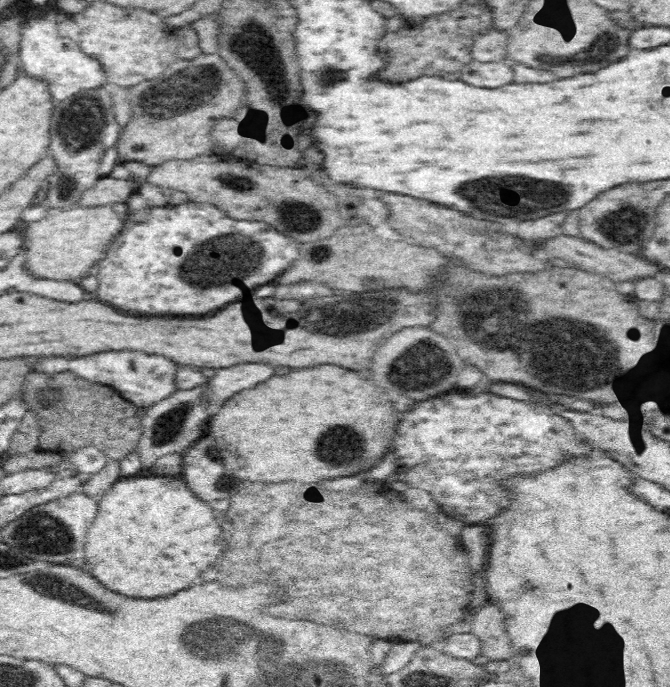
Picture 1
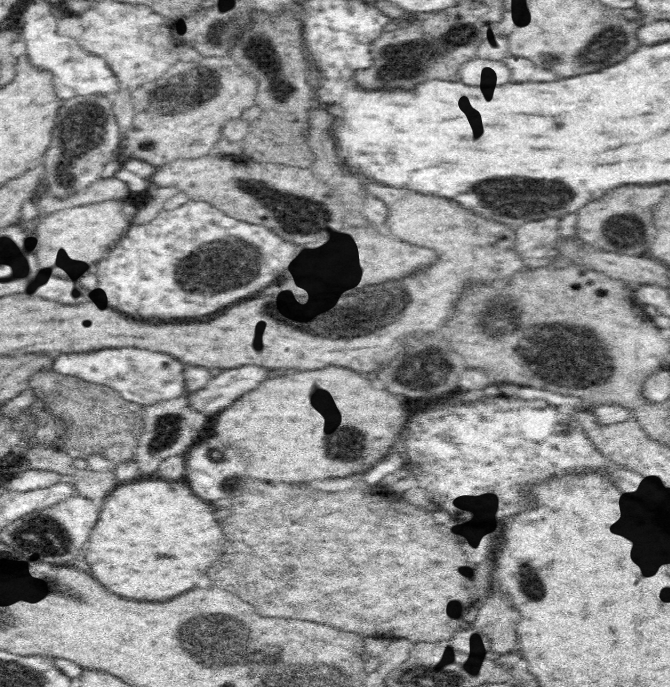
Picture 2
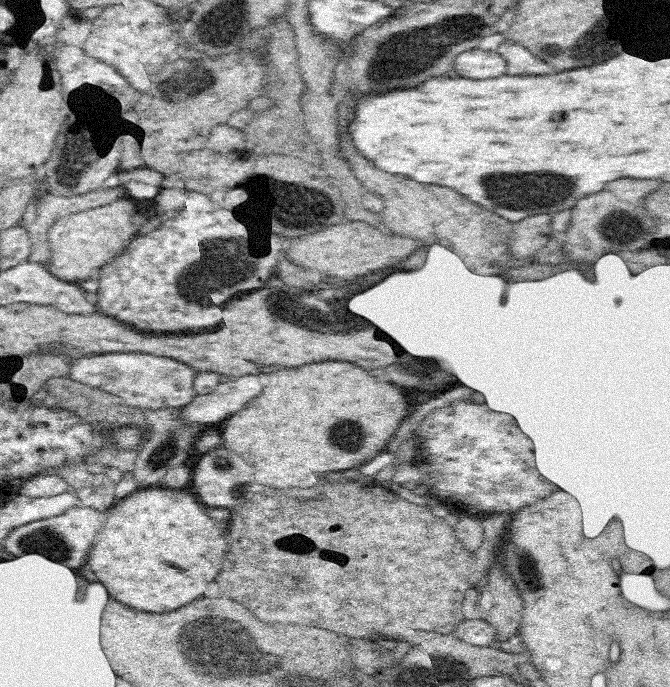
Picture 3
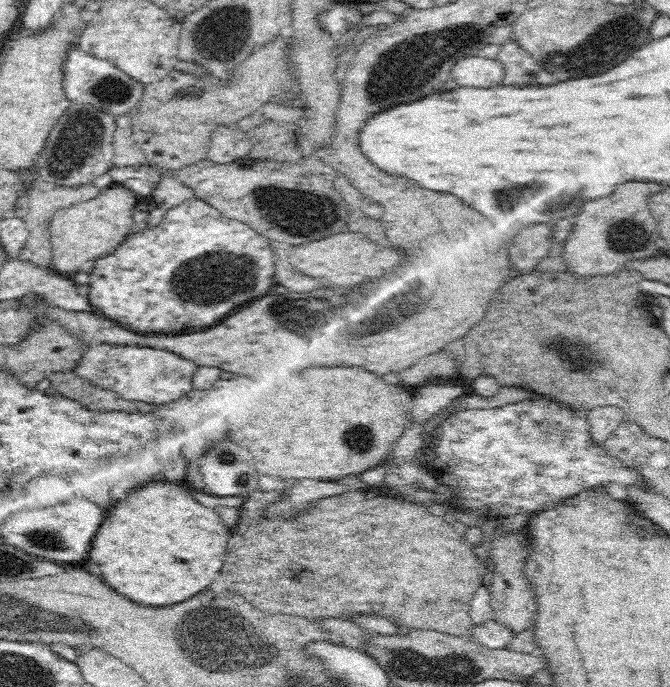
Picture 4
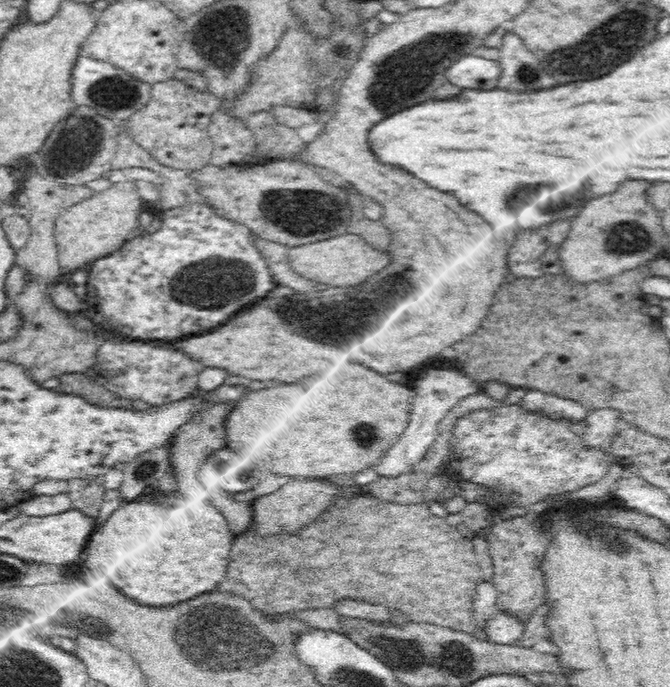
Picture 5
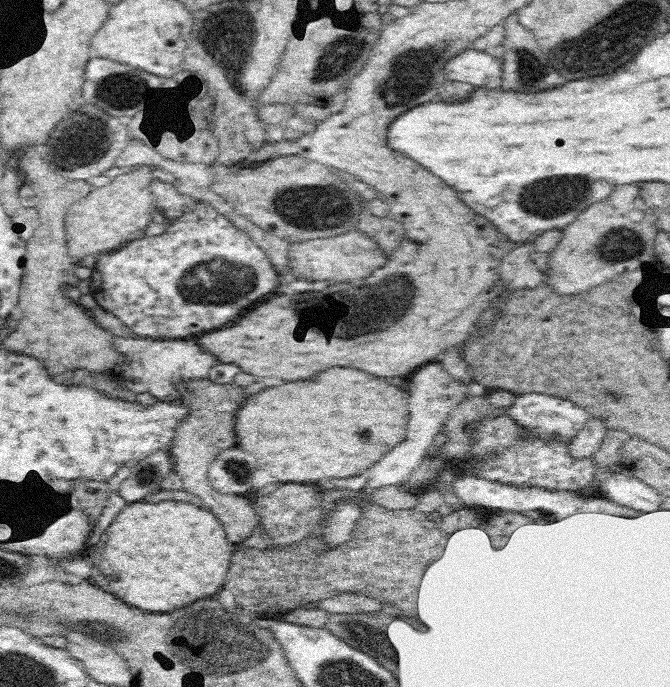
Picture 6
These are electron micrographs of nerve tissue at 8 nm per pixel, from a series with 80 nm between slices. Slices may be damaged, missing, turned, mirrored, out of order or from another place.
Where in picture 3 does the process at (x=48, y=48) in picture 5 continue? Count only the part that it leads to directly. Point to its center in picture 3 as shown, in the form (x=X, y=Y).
(x=18, y=133)

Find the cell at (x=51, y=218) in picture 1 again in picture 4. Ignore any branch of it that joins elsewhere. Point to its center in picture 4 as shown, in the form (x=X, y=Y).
(x=81, y=234)

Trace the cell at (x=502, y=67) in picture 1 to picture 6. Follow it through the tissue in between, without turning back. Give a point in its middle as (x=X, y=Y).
(x=475, y=67)

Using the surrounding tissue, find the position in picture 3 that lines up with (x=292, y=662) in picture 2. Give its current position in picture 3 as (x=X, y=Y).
(x=295, y=669)

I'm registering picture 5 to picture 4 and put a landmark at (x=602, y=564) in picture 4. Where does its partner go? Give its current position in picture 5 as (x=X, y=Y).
(x=603, y=562)

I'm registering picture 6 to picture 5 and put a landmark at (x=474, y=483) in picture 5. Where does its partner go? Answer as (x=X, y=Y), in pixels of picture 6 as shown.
(x=469, y=487)

